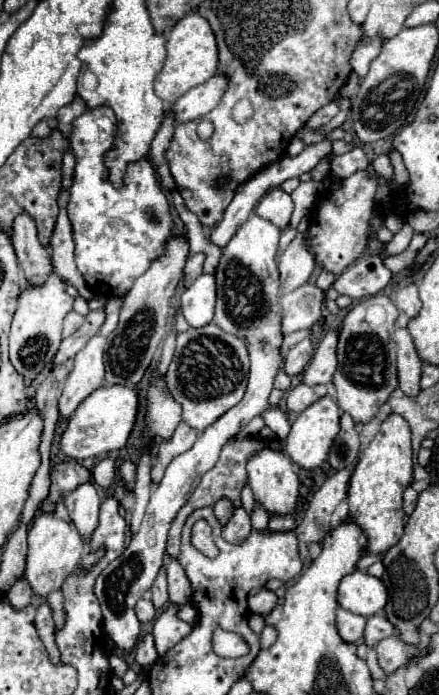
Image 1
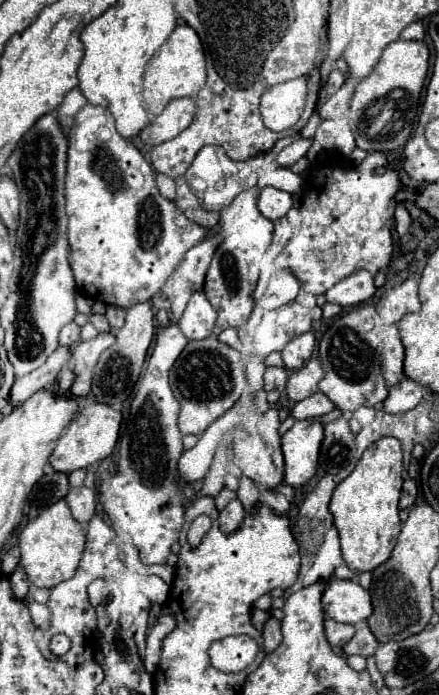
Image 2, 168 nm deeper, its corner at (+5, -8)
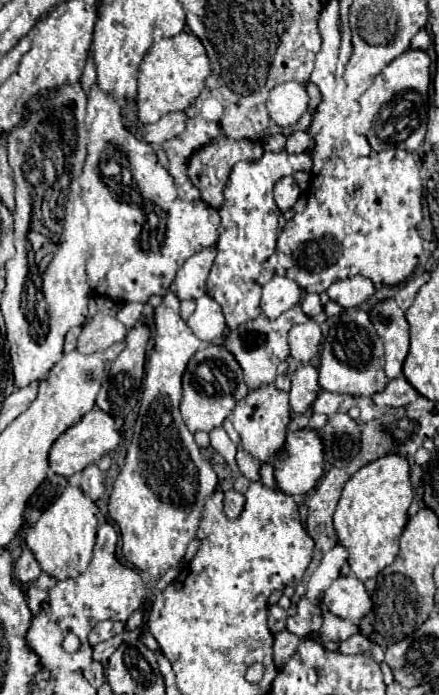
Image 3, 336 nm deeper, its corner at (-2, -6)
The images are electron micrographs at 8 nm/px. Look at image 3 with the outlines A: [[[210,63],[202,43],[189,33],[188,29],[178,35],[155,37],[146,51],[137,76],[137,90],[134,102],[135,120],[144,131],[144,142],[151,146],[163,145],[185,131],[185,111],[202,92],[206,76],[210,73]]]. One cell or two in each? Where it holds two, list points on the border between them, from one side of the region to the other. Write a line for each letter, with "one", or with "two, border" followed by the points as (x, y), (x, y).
A: two, border (184, 112), (166, 112), (155, 121), (147, 122), (141, 127)

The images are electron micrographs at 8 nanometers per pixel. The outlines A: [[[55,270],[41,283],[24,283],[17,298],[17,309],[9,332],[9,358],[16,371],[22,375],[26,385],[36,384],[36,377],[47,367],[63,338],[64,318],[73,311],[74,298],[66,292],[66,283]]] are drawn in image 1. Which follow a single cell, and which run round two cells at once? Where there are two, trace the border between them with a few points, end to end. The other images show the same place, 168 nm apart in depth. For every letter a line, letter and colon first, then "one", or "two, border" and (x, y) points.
A: one

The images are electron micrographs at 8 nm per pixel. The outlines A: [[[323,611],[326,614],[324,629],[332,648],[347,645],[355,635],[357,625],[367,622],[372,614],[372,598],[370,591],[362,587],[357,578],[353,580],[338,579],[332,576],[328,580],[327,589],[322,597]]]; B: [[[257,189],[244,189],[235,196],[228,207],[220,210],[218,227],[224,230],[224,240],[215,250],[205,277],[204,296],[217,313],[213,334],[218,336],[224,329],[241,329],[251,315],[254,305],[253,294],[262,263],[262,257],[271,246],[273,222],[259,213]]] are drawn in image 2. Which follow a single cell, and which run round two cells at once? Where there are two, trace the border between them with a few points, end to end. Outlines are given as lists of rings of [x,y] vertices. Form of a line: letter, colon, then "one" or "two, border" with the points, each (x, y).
A: two, border (326, 618), (330, 617), (339, 622), (347, 622), (356, 626)
B: one

